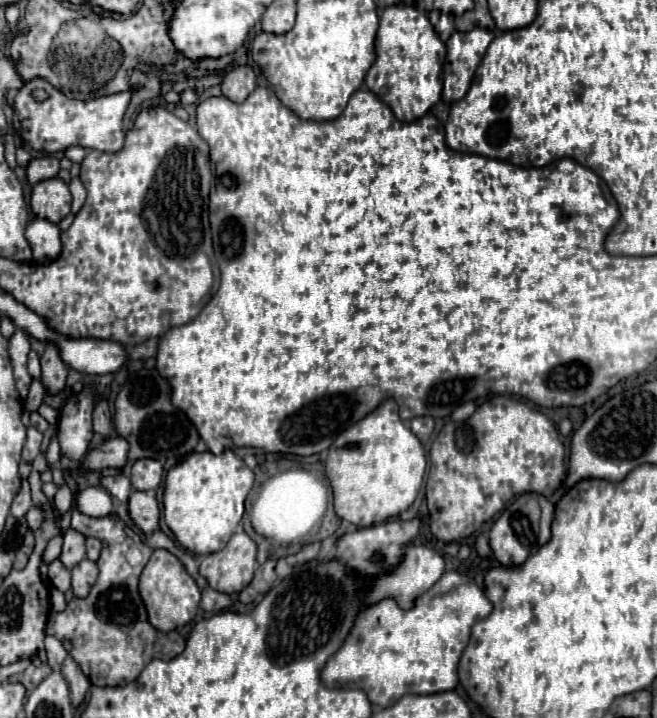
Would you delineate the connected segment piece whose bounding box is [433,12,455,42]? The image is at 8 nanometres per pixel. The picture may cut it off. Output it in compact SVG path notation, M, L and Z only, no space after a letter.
M440 12L439 21L437 21L437 25L433 25L433 27L443 42L446 42L455 31L451 16L441 14Z

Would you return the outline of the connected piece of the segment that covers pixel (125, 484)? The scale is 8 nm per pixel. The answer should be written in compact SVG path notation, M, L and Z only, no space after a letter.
M119 473L115 477L105 477L101 483L113 497L117 497L121 503L127 503L129 493L131 493L131 483L127 473Z

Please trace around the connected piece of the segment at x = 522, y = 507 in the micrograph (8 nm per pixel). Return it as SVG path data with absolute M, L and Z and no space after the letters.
M537 493L521 495L515 499L493 523L489 533L489 543L493 549L493 555L501 565L515 567L525 563L525 559L533 553L537 553L549 539L551 539L551 521L553 521L553 505Z

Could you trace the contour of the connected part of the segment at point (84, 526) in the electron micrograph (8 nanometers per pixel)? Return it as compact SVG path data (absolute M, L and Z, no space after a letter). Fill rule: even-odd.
M73 503L71 527L85 537L97 537L103 543L99 565L99 577L91 593L85 599L69 601L63 613L51 613L47 621L47 633L57 639L71 639L71 655L79 663L81 671L87 675L91 685L111 685L123 687L139 677L145 665L159 655L159 659L169 661L185 649L185 639L177 631L159 633L147 619L145 605L139 595L139 575L151 557L151 547L137 539L137 543L127 537L125 523L113 513L101 519L81 515ZM133 551L139 551L139 561L133 561Z

